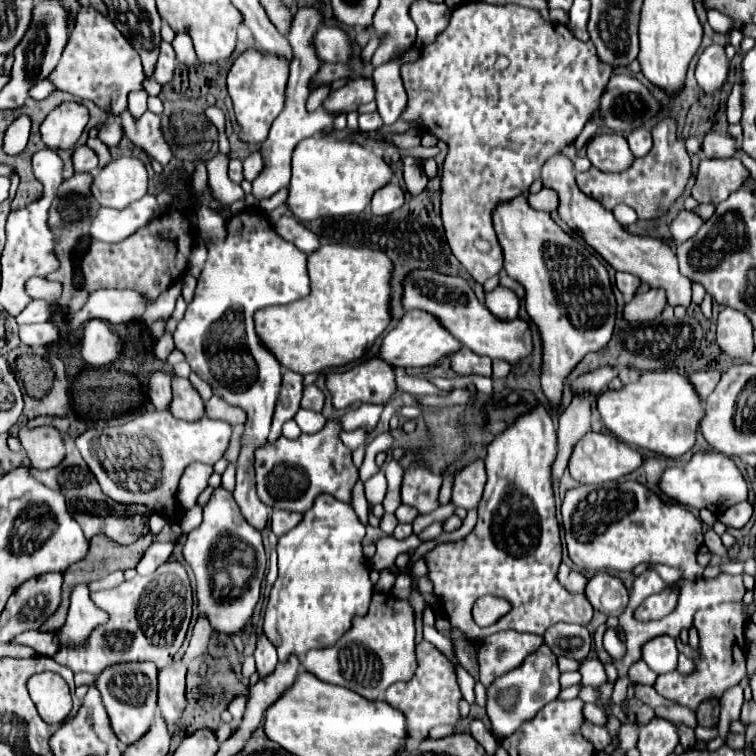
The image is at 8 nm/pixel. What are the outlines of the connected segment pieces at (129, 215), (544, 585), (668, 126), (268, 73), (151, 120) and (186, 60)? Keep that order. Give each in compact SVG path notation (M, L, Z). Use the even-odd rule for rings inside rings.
M147 194L145 198L137 200L137 204L131 204L125 210L101 208L91 224L91 236L101 242L117 244L127 240L131 234L135 234L141 226L145 226L159 214L161 208L153 194Z
M543 406L499 434L485 458L487 484L479 502L477 526L459 542L441 544L425 554L433 594L441 602L453 628L479 642L501 630L543 634L557 622L589 624L593 606L585 596L567 592L559 580L561 528L555 516L551 466L557 458L555 426ZM485 594L505 598L511 610L495 624L481 628L471 616L473 602Z
M663 118L659 120L653 130L653 148L647 156L637 158L633 166L625 172L607 174L597 168L591 168L587 172L577 172L577 184L595 200L601 200L605 208L613 210L617 204L631 206L639 220L659 220L669 214L675 200L683 194L689 178L691 178L691 158L685 150L685 140L677 138L677 120L675 118Z
M257 48L245 50L227 74L227 92L233 100L235 120L239 124L239 140L261 144L267 140L269 128L285 106L285 90L289 78L289 62L277 54L267 54Z
M125 110L119 118L121 126L123 126L123 134L135 142L137 146L145 148L149 152L151 158L155 158L161 164L169 164L171 160L171 148L167 146L167 142L161 136L161 128L159 128L159 116L153 112L145 112L141 118L133 118L129 110Z
M177 34L175 40L173 40L173 48L175 48L177 60L181 64L187 64L187 66L197 64L197 54L195 54L193 42L191 42L191 38L187 34Z

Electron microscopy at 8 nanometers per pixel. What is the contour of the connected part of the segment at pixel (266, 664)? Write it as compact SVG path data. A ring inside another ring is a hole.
M259 634L257 650L255 650L255 662L257 662L259 680L273 674L273 670L277 666L277 652L275 652L273 644L269 644L269 640L265 640L265 634Z

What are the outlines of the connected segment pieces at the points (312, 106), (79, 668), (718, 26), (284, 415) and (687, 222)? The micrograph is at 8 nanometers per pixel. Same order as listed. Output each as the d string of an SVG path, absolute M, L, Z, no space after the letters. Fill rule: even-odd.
M317 88L317 92L311 92L311 96L307 98L307 110L309 112L315 112L323 102L325 102L325 96L329 94L329 88Z
M165 562L151 576L135 576L133 580L127 580L117 588L91 592L91 600L109 614L109 622L101 628L95 628L93 636L85 646L61 646L53 656L59 664L67 666L73 672L89 674L101 674L107 666L125 662L153 662L159 668L171 664L173 656L185 640L193 606L187 568L183 562ZM137 608L145 608L145 634L139 622Z
M709 8L707 10L707 18L709 18L709 24L715 32L721 32L721 34L729 34L733 28L735 28L735 20L725 16L723 12L717 12L715 8Z
M285 370L281 394L279 394L279 400L277 400L277 406L275 406L275 414L273 414L269 442L277 440L281 436L281 426L295 416L295 412L299 410L301 394L303 394L303 376L297 374L297 372Z
M681 212L681 214L677 216L677 220L673 220L673 224L671 224L671 234L673 234L675 242L681 244L681 242L693 238L693 236L699 232L699 228L703 226L703 222L705 222L705 220L699 218L697 214Z

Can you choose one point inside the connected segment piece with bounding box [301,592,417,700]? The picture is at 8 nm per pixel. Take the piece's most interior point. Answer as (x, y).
(379, 650)

